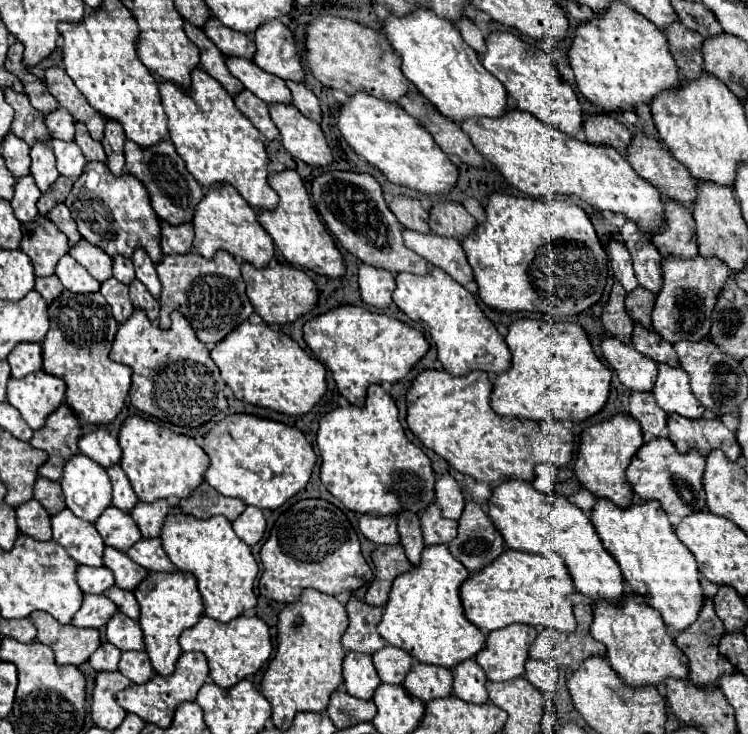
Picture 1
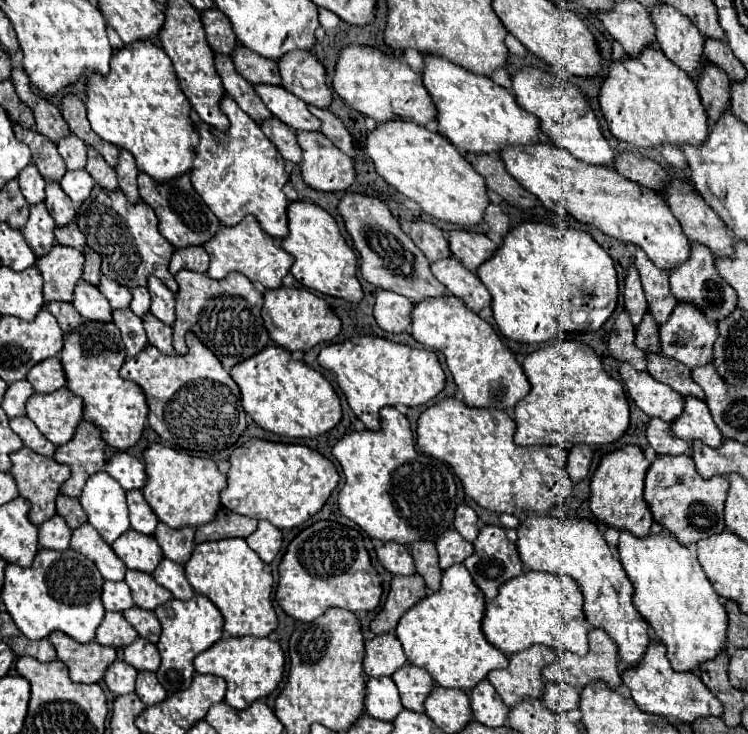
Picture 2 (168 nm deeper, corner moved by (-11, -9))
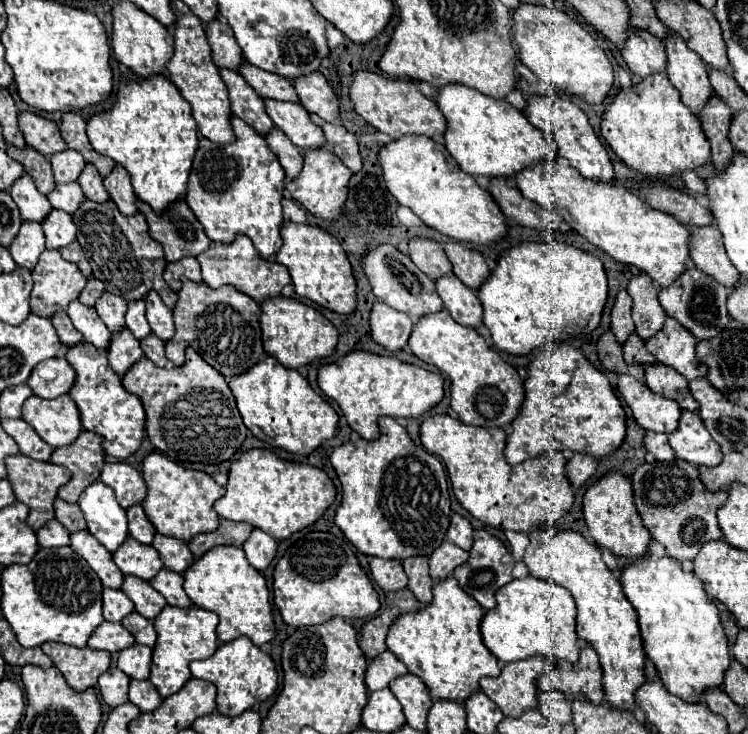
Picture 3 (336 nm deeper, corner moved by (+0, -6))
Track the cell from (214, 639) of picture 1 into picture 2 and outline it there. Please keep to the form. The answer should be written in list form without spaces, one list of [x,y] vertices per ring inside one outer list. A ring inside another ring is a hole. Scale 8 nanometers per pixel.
[[[223,637],[195,657],[197,673],[219,675],[227,681],[225,701],[235,709],[245,709],[253,701],[267,697],[281,681],[285,671],[285,655],[277,641],[267,637]]]

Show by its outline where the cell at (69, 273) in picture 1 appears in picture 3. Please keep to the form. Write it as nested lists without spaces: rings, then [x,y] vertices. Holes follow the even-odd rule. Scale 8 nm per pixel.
[[[80,300],[72,302],[72,306],[68,306],[68,316],[74,324],[74,328],[78,332],[82,332],[84,340],[94,344],[96,348],[108,348],[110,346],[110,336],[108,328],[104,326],[104,322],[100,322],[100,316],[96,314],[94,308],[88,308],[84,304],[80,304]]]

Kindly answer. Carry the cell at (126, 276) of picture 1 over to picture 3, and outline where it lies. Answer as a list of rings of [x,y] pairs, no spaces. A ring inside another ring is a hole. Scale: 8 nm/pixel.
[[[144,300],[140,302],[128,302],[128,312],[126,312],[126,326],[134,334],[136,340],[144,340],[150,334],[150,326],[144,316]]]

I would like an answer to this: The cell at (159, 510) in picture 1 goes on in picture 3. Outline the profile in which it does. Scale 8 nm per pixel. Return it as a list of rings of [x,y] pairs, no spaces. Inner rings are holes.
[[[156,534],[154,536],[154,542],[152,546],[158,550],[164,566],[172,572],[186,572],[188,566],[192,566],[194,562],[194,556],[192,552],[188,550],[188,544],[186,544],[186,554],[182,554],[184,550],[184,544],[180,540],[174,540],[174,538],[168,538],[168,536],[162,536],[162,534]]]

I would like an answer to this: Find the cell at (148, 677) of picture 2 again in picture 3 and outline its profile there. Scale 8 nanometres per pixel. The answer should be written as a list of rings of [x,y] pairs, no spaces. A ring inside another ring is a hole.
[[[130,680],[130,702],[136,704],[140,712],[152,712],[162,704],[162,698],[150,680]]]

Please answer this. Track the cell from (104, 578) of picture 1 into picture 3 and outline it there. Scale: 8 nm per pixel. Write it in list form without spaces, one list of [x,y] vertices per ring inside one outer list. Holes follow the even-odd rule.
[[[104,588],[102,600],[104,600],[104,618],[108,622],[120,622],[122,618],[126,618],[128,614],[134,612],[132,600],[122,590]]]

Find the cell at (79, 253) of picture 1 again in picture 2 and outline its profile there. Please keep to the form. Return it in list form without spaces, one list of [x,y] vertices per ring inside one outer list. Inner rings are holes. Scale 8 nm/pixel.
[[[101,275],[97,287],[109,299],[111,309],[125,309],[131,303],[131,291],[125,285],[121,285],[121,283],[105,277],[105,275]]]

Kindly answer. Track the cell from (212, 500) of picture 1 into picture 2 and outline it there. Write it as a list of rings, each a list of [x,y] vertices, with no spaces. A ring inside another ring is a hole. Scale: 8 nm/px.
[[[219,507],[215,519],[211,523],[199,525],[195,529],[195,541],[223,539],[223,537],[249,537],[257,529],[257,521],[251,517],[243,517],[225,507]]]

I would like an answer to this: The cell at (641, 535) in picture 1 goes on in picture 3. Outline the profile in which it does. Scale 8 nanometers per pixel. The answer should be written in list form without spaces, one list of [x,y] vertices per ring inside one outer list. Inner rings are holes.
[[[666,556],[662,560],[650,560],[650,558],[632,560],[632,564],[622,570],[622,588],[638,614],[644,652],[654,662],[664,688],[690,704],[702,702],[704,692],[720,688],[732,656],[728,650],[724,628],[718,618],[718,608],[708,600],[702,582],[694,574],[684,572],[680,568],[680,562],[674,562],[674,558]]]

